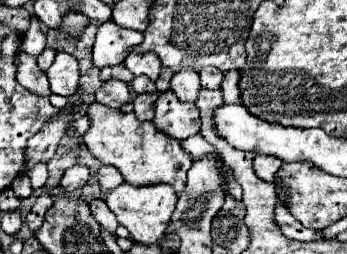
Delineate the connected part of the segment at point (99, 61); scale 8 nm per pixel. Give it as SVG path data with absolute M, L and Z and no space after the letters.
M105 22L97 30L93 46L93 64L97 68L123 64L129 50L141 42L143 32L127 32L127 28L119 28L115 22Z

